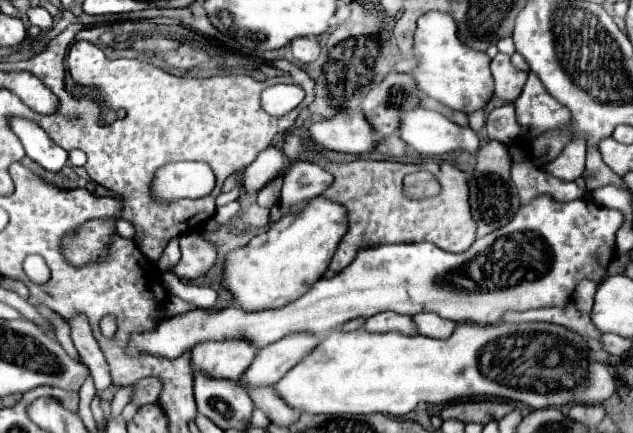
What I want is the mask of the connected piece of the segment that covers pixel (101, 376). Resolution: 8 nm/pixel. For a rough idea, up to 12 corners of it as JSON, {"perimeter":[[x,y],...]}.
{"perimeter":[[75,317],[71,337],[97,391],[111,387],[109,365],[85,317]]}

